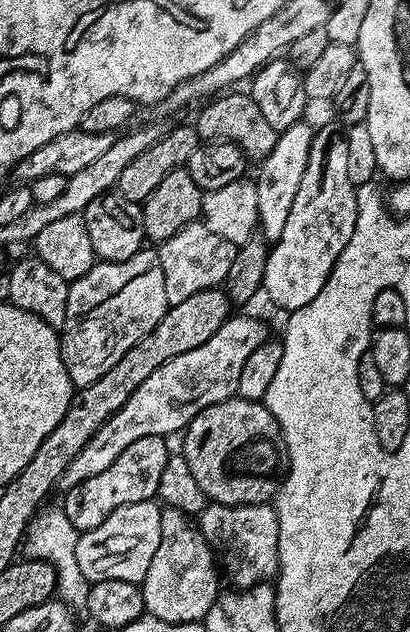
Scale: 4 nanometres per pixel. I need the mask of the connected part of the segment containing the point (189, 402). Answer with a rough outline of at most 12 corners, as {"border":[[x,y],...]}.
{"border":[[234,313],[164,361],[64,469],[104,473],[132,441],[171,437],[235,398],[268,332]]}

